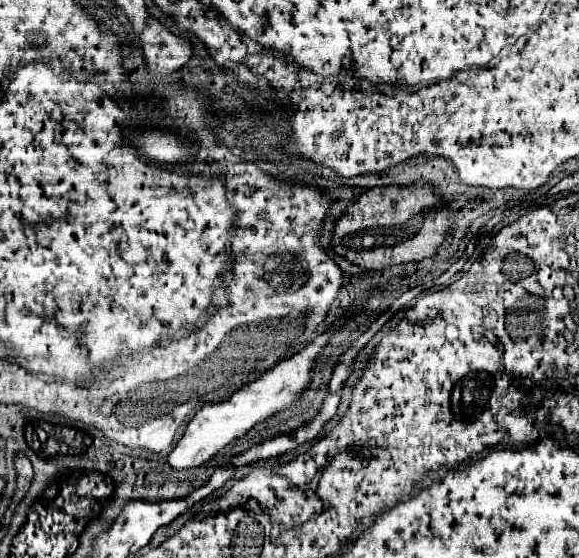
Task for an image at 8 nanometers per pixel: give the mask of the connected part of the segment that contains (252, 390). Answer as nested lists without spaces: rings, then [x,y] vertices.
[[[332,333],[316,337],[306,349],[298,351],[296,355],[292,355],[292,357],[288,357],[284,361],[280,361],[276,367],[272,367],[270,371],[266,371],[264,375],[260,375],[256,381],[244,385],[242,389],[238,389],[236,393],[232,393],[228,399],[224,399],[220,403],[208,403],[202,409],[198,409],[198,413],[190,419],[190,423],[188,423],[182,439],[176,443],[176,447],[168,455],[170,467],[174,467],[174,469],[200,467],[206,461],[210,461],[230,441],[234,441],[236,437],[242,437],[256,423],[264,421],[266,417],[274,415],[276,411],[292,407],[292,403],[296,401],[296,397],[300,395],[300,391],[310,385],[312,365],[316,361],[318,353],[326,347],[330,335]]]

